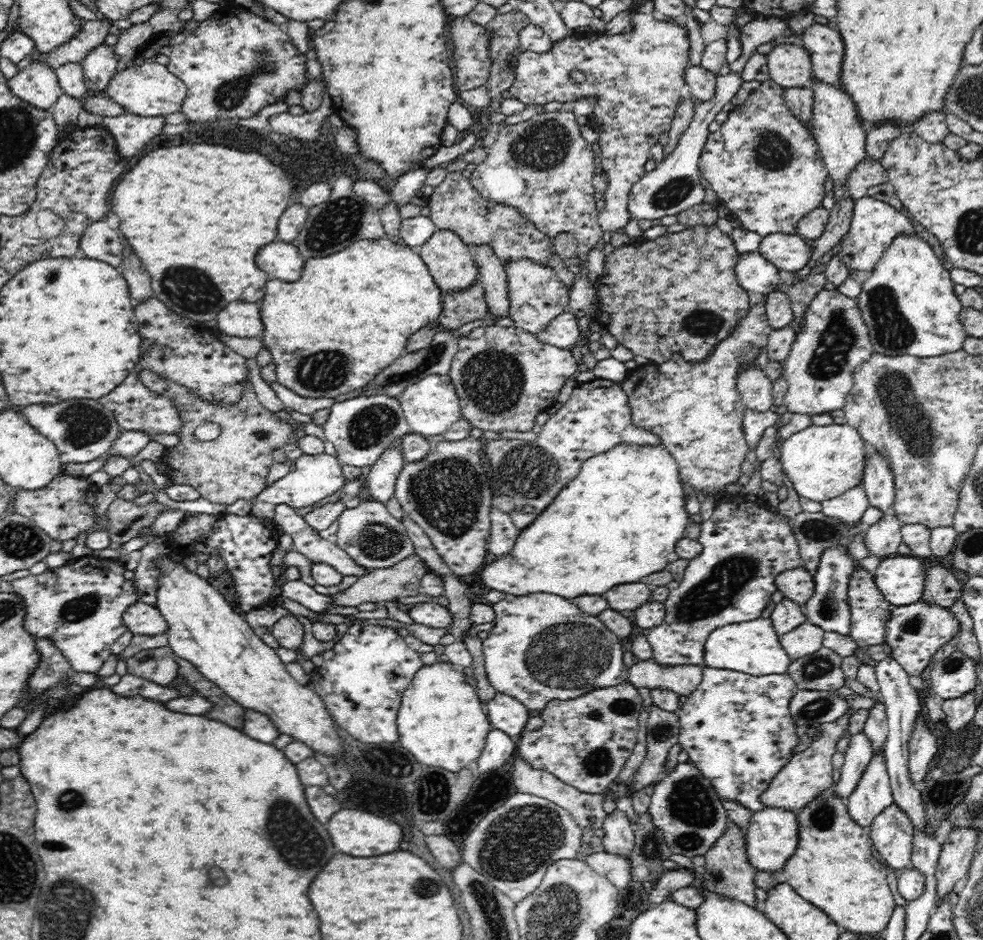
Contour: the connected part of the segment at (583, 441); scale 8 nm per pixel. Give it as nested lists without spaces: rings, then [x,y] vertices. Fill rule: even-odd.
[[[595,379],[590,382],[576,384],[570,396],[570,399],[566,403],[564,403],[560,409],[549,416],[548,421],[544,425],[542,425],[542,429],[537,434],[536,440],[530,443],[524,443],[523,440],[505,438],[498,440],[487,440],[484,442],[484,455],[486,458],[488,471],[490,473],[490,477],[492,479],[497,494],[506,494],[506,496],[511,496],[515,500],[516,507],[509,514],[512,520],[514,520],[514,525],[516,525],[516,529],[524,530],[528,526],[530,526],[530,524],[532,524],[532,522],[541,514],[541,512],[543,512],[551,504],[552,500],[556,498],[556,495],[564,488],[564,486],[566,486],[568,482],[570,482],[570,480],[572,480],[580,472],[580,469],[582,468],[582,463],[586,459],[589,459],[592,455],[602,454],[604,451],[610,450],[613,446],[619,445],[620,443],[628,443],[629,445],[636,445],[638,447],[656,446],[661,444],[660,437],[657,437],[656,434],[650,433],[650,431],[646,431],[642,429],[642,427],[636,427],[636,425],[632,423],[632,417],[630,417],[630,414],[631,410],[628,402],[628,397],[626,396],[626,394],[624,394],[624,391],[622,391],[620,383],[604,379]],[[526,506],[532,507],[532,512],[525,512],[523,509],[525,509]]]

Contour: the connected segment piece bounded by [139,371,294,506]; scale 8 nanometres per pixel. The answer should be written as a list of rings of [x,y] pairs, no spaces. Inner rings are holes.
[[[140,371],[139,377],[144,386],[161,396],[169,398],[179,408],[183,420],[180,432],[177,434],[180,437],[180,444],[174,448],[166,448],[161,460],[167,466],[166,474],[174,485],[187,484],[196,489],[202,498],[206,498],[206,500],[210,500],[214,504],[225,504],[227,506],[240,499],[254,500],[256,494],[266,488],[266,478],[268,478],[270,466],[273,465],[272,452],[276,448],[286,446],[288,442],[291,442],[290,440],[294,435],[288,422],[278,419],[274,413],[262,407],[262,404],[256,399],[251,383],[245,386],[240,402],[222,407],[222,405],[212,405],[212,403],[202,401],[202,399],[194,399],[194,393],[190,393],[186,387],[166,380],[155,372]],[[205,422],[216,422],[220,426],[221,432],[216,439],[202,441],[194,435],[194,430]]]

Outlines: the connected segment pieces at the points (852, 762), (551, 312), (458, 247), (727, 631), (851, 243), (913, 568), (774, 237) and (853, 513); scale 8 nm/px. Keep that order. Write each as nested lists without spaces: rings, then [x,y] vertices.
[[[863,732],[855,734],[845,752],[844,764],[839,768],[840,778],[831,789],[833,794],[847,800],[860,784],[860,779],[872,759],[872,747],[870,747],[868,737]]]
[[[520,259],[505,266],[507,274],[510,318],[515,326],[529,333],[540,336],[542,331],[560,314],[569,310],[568,291],[560,278],[550,269],[530,259]]]
[[[437,230],[417,251],[443,293],[463,291],[478,282],[470,248],[456,233]]]
[[[758,617],[748,622],[724,625],[713,630],[707,638],[702,665],[760,676],[787,672],[791,662],[790,656],[779,642],[772,619]]]
[[[864,195],[854,204],[851,225],[849,231],[841,240],[842,250],[837,255],[849,270],[873,270],[884,251],[897,236],[910,235],[910,237],[913,237],[917,231],[921,230],[906,211]]]
[[[908,555],[882,558],[873,578],[878,591],[891,605],[916,603],[925,590],[924,559]]]
[[[775,232],[762,237],[759,253],[778,270],[793,274],[804,268],[812,254],[811,243],[796,233]]]
[[[862,482],[856,484],[854,488],[846,490],[844,494],[840,494],[838,497],[822,501],[821,504],[822,514],[827,518],[838,520],[849,528],[858,527],[864,513],[871,510]]]

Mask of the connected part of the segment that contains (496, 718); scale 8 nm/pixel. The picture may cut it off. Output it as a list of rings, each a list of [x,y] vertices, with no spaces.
[[[497,693],[492,700],[484,703],[483,710],[492,728],[506,733],[512,740],[520,737],[532,716],[520,701],[504,693]]]

